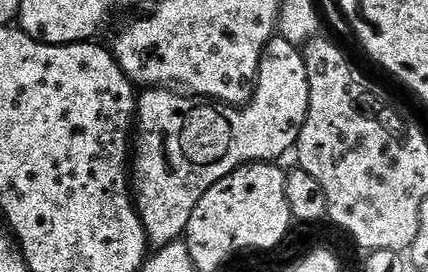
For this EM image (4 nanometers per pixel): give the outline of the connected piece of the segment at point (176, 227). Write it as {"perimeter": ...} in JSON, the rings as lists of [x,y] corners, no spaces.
{"perimeter":[[[280,36],[267,44],[257,91],[247,106],[226,106],[169,88],[146,89],[137,99],[131,186],[150,247],[169,246],[184,235],[191,212],[195,212],[195,204],[203,200],[207,188],[250,162],[276,163],[288,150],[290,153],[307,120],[310,100],[304,53]]]}

